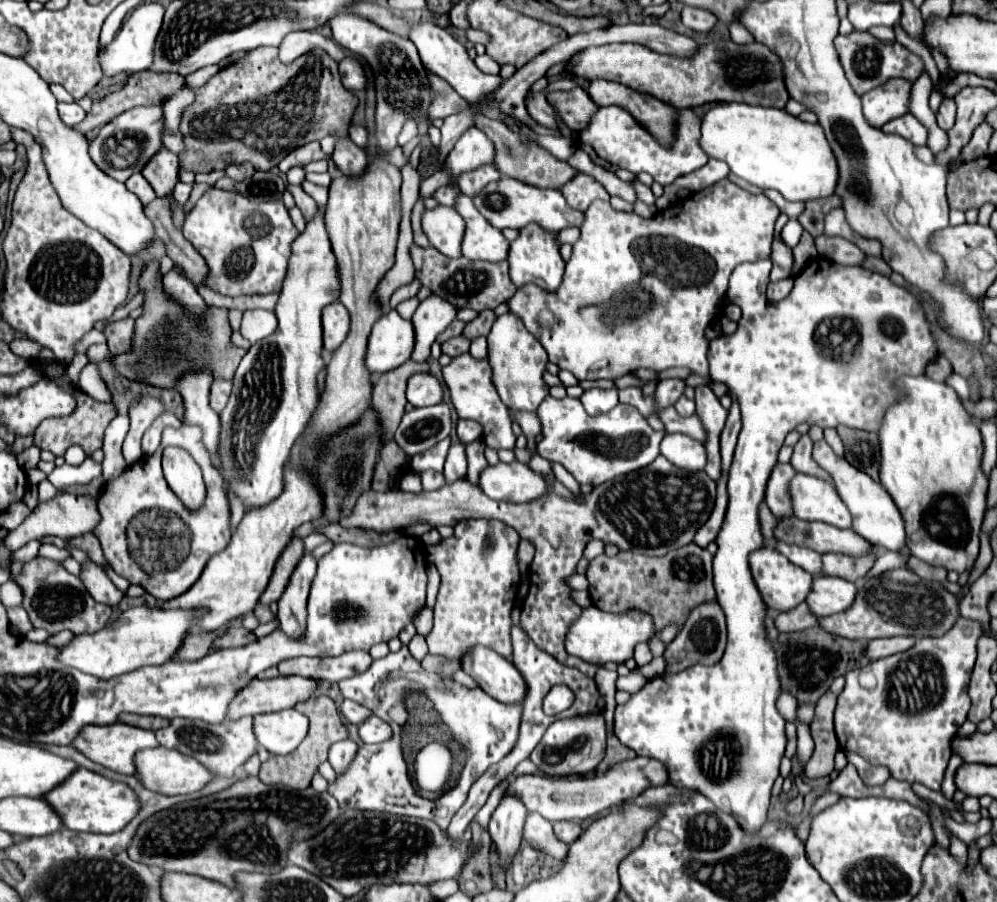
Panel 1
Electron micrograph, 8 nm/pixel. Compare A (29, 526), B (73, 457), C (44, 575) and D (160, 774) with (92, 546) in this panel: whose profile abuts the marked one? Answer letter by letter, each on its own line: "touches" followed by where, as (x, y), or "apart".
A: touches (81, 535)
B: apart
C: apart
D: apart

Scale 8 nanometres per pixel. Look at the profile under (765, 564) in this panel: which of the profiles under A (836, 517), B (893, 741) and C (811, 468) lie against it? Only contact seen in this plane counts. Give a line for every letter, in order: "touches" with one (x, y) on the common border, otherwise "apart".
A: apart
B: apart
C: apart

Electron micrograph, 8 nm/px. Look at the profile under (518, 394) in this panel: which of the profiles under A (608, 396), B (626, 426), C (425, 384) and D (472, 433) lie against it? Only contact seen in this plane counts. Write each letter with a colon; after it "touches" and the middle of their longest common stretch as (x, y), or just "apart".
A: apart
B: touches (540, 403)
C: apart
D: apart

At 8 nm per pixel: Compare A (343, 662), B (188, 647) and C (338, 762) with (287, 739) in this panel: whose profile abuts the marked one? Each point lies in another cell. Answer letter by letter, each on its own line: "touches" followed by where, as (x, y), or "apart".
A: apart
B: apart
C: apart

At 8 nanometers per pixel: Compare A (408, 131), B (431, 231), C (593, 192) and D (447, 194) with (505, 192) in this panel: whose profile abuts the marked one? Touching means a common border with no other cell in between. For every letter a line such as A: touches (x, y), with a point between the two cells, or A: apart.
A: apart
B: apart
C: touches (568, 203)
D: apart

